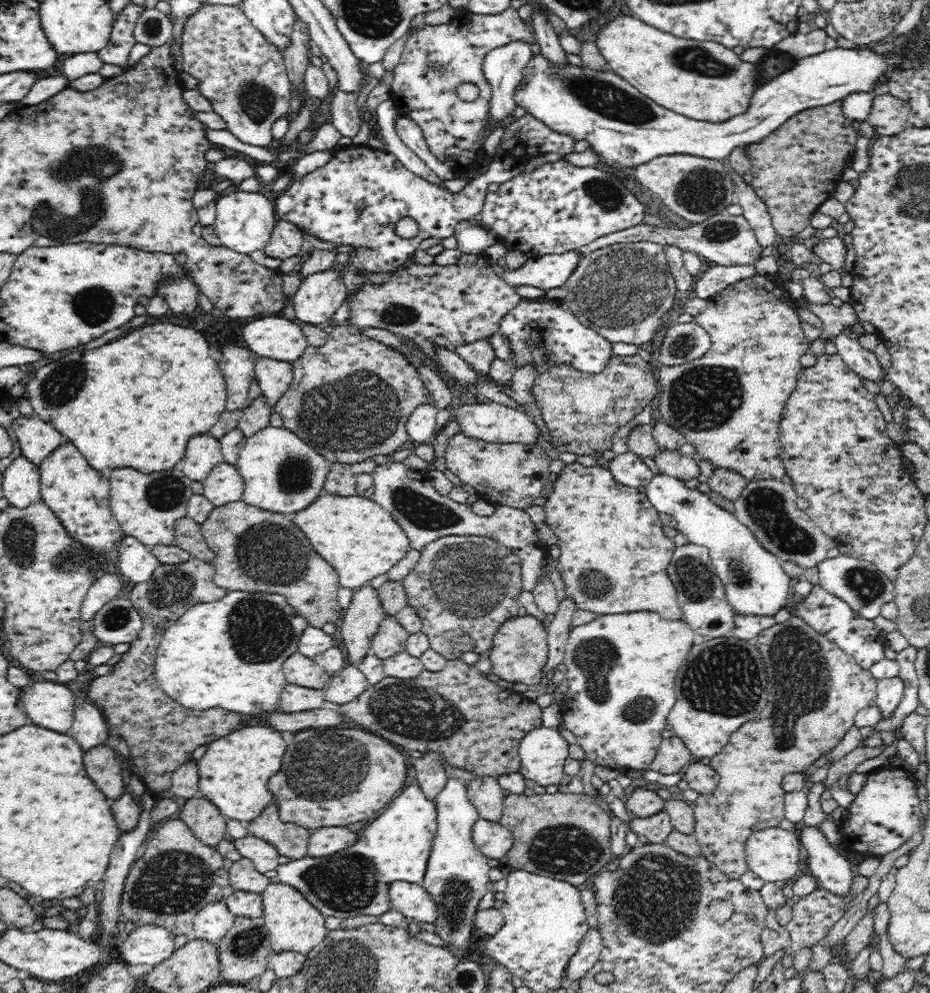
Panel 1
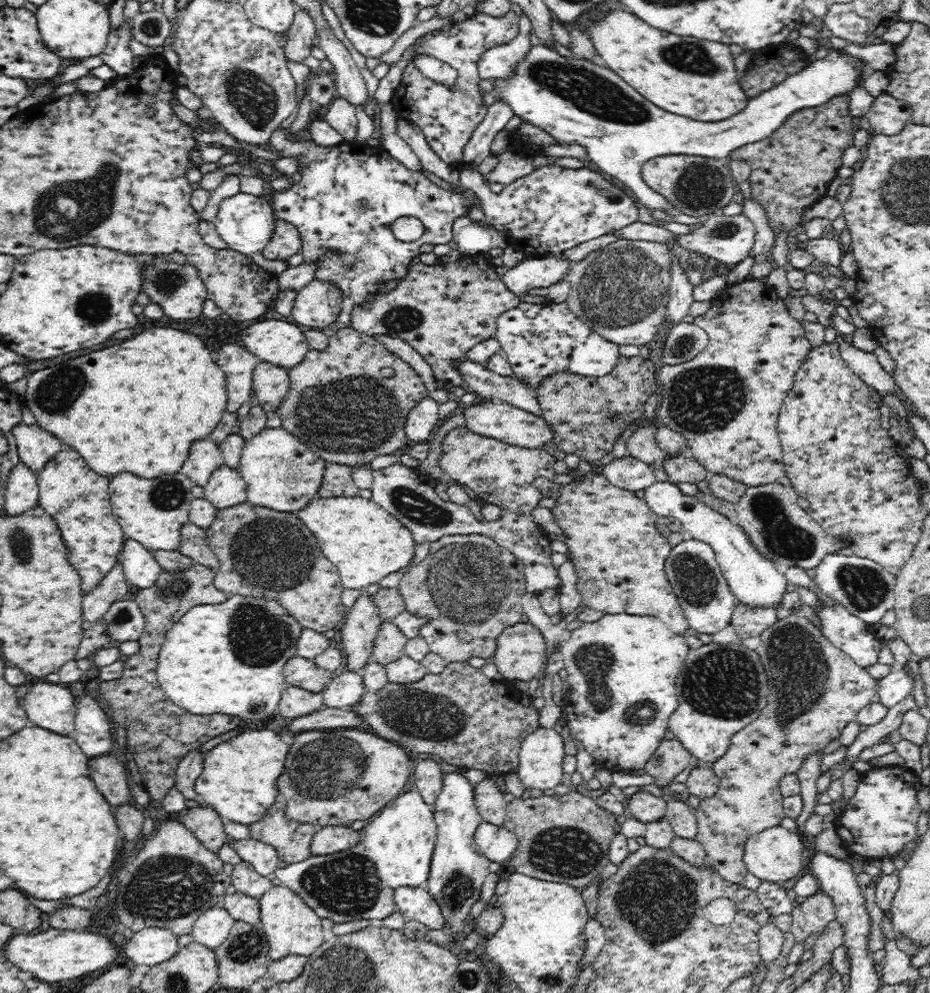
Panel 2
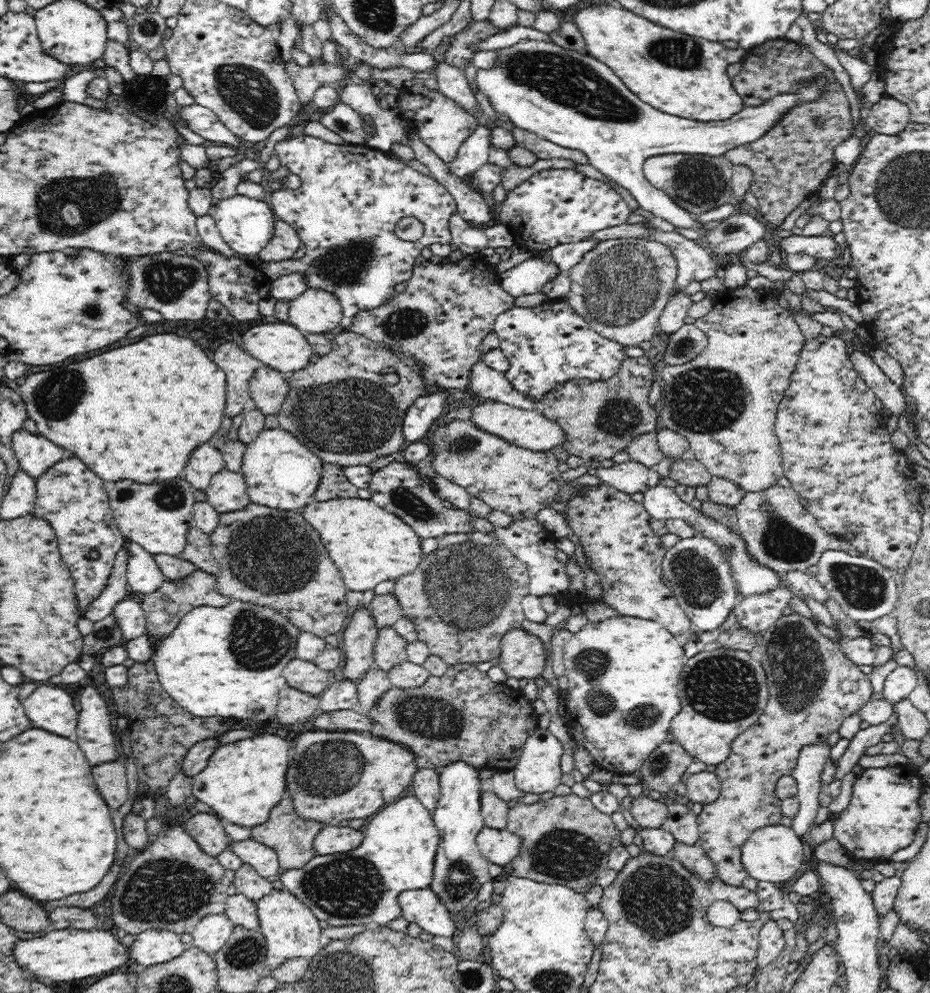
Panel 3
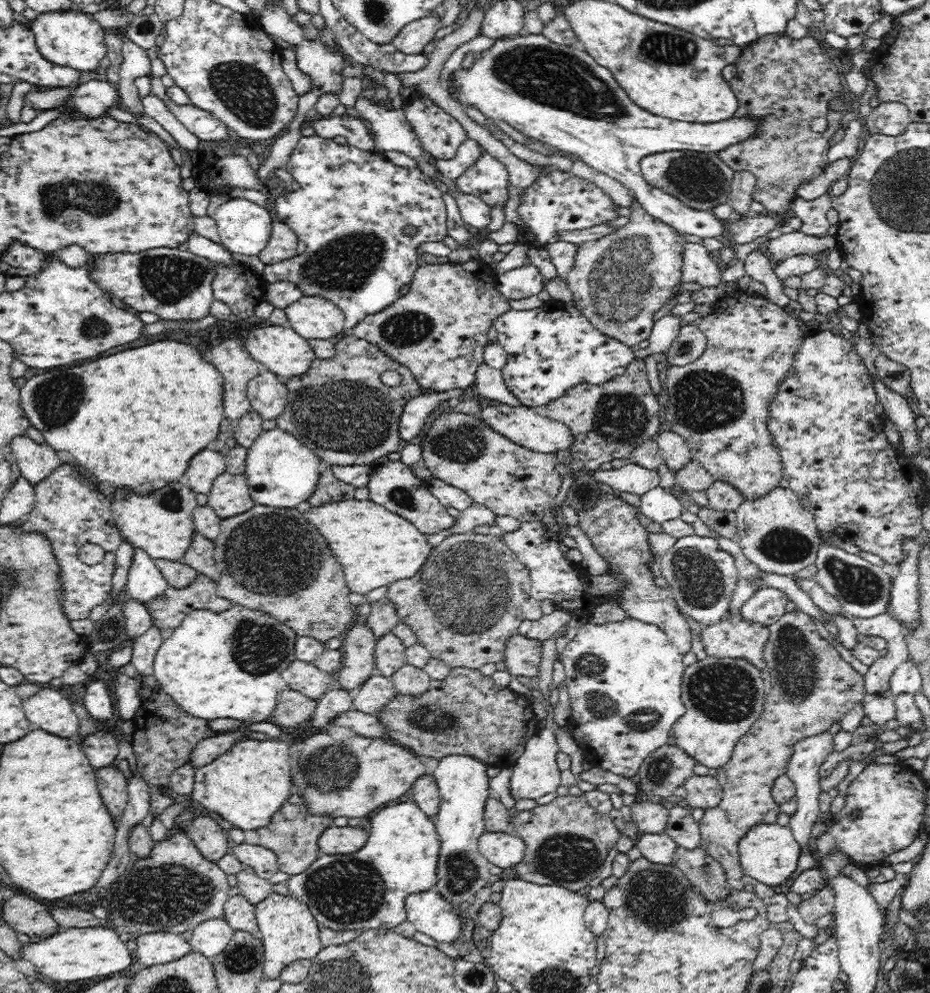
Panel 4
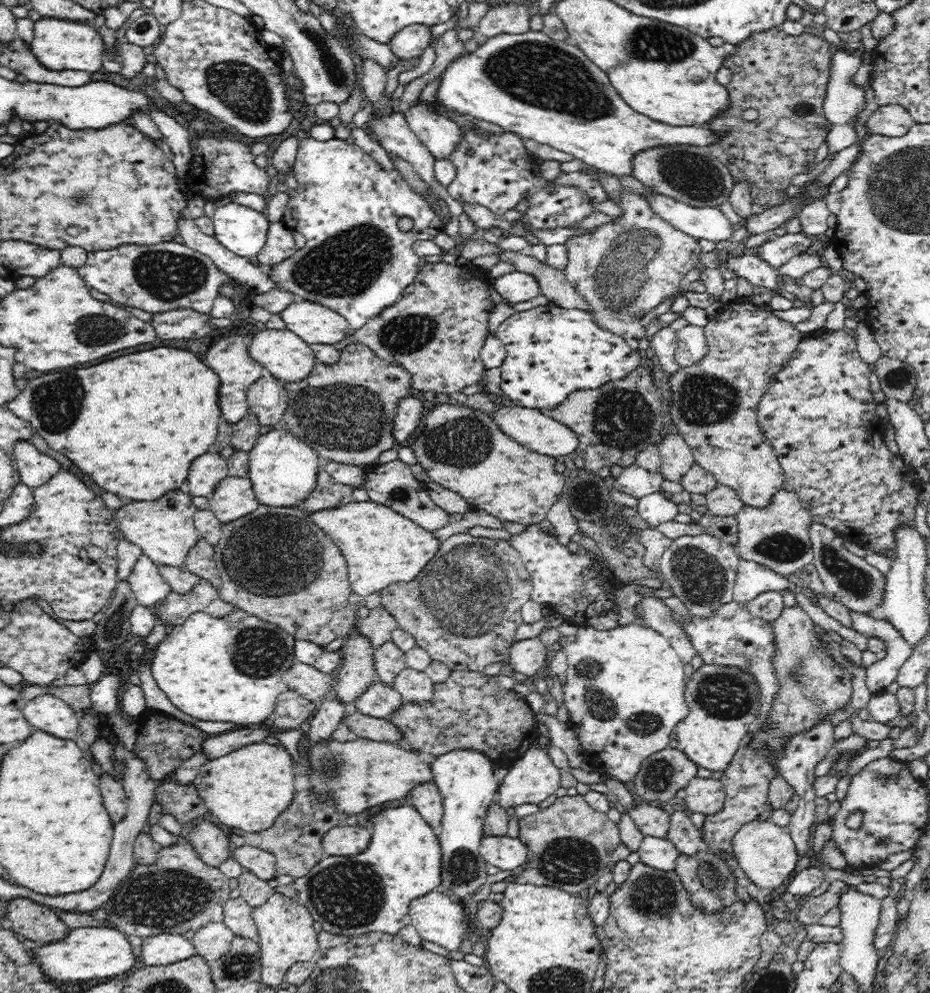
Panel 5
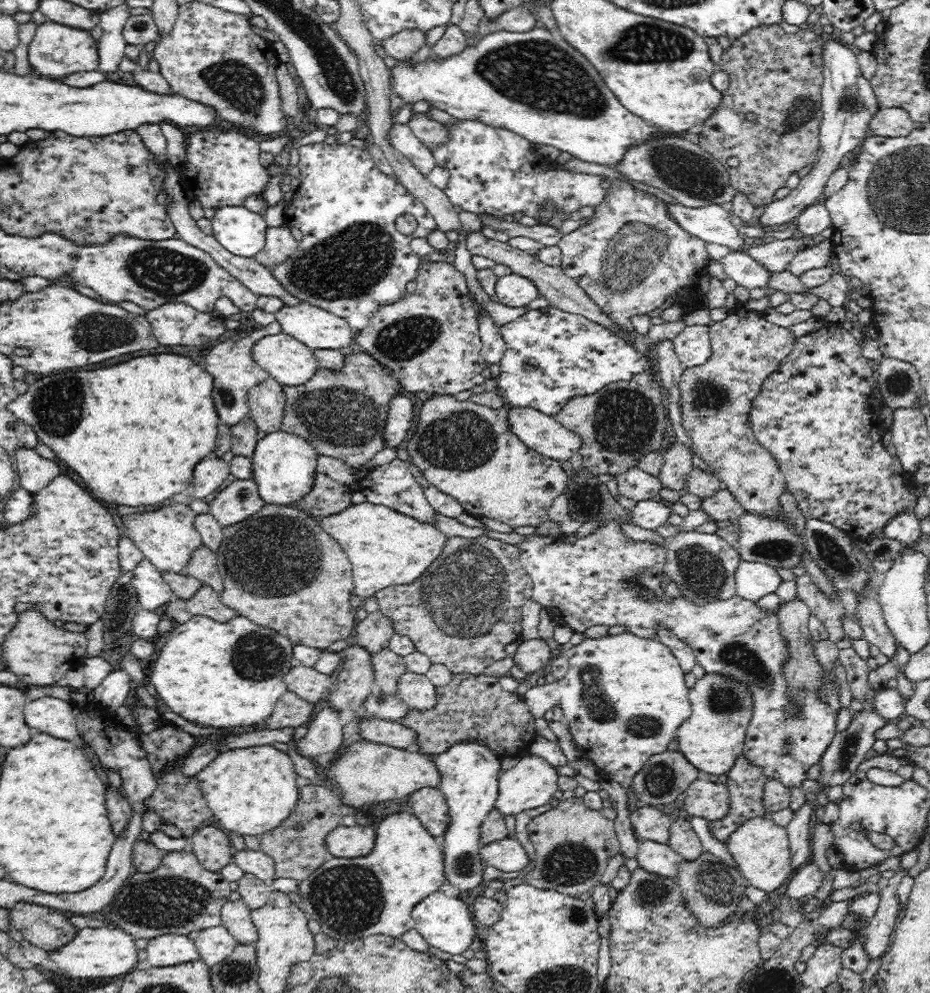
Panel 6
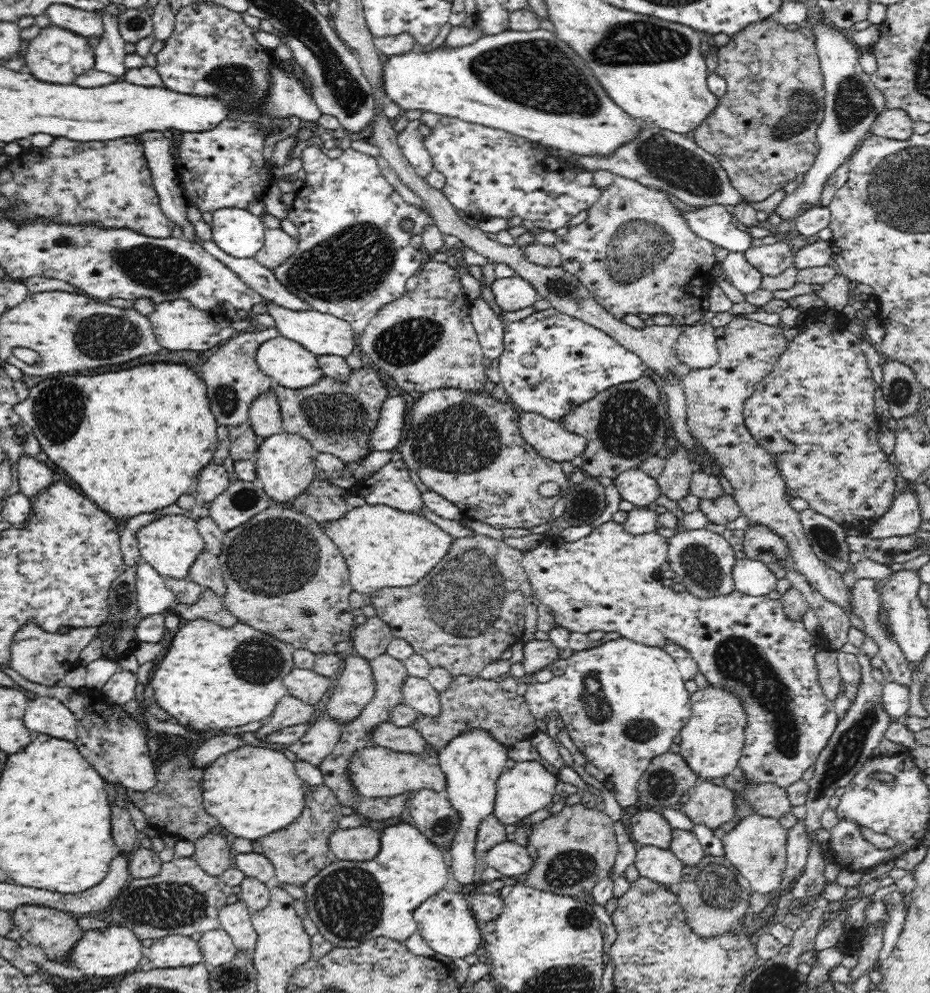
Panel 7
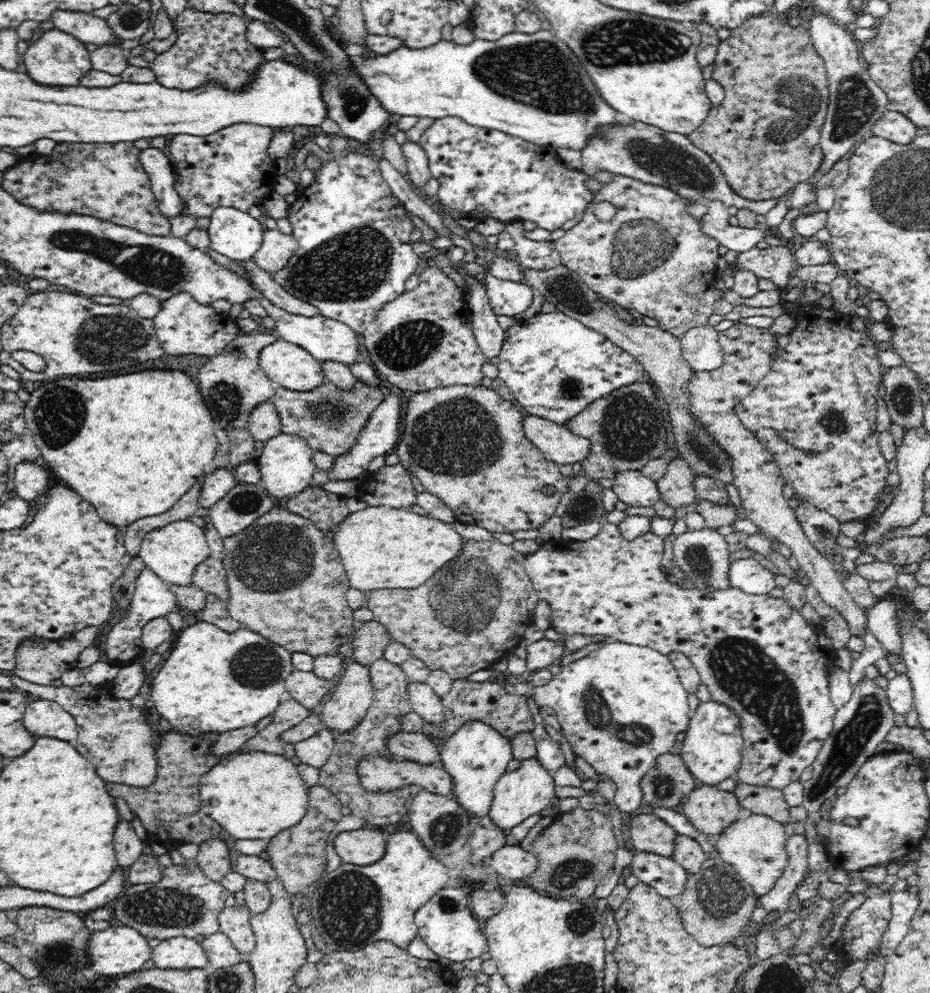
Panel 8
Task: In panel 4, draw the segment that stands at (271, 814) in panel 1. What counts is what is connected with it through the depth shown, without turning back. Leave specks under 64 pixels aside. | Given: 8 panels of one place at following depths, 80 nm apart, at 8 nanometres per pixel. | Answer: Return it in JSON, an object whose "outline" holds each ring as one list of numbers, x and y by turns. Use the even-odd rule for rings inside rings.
{"outline":[[295,793,274,813,270,824,257,830,259,844,274,852,280,871,292,876,304,872,322,855,319,849,319,836,334,825,334,818,329,814,312,814,306,806,304,797]]}

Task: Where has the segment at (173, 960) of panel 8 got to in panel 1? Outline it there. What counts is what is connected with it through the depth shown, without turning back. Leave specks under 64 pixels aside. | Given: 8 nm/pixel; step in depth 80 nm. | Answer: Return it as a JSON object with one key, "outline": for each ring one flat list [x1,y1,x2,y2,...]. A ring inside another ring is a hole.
{"outline":[[148,924,136,927,122,946,121,956,126,963,156,966,168,960,176,951,175,934,167,928]]}

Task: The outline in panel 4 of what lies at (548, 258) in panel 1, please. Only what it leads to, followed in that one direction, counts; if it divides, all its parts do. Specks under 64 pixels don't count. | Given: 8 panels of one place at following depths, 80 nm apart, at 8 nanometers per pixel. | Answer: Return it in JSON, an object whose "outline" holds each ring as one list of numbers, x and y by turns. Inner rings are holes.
{"outline":[[529,261,514,270,496,277,498,291,510,300,522,300,540,294,543,290,542,274]]}

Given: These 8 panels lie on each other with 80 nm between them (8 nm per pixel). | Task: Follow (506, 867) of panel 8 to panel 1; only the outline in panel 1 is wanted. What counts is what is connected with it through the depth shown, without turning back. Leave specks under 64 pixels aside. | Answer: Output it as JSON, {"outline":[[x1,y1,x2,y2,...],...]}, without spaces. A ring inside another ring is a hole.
{"outline":[[480,819,474,824,472,838,476,848,489,858,506,856,513,845,513,834,499,822]]}

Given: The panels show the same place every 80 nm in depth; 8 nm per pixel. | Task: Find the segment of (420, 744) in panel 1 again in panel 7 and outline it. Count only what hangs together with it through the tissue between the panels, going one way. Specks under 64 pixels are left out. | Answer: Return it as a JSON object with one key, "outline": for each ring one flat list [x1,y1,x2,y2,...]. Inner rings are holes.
{"outline":[[475,676,453,677,450,688,439,694,441,713,437,717,421,715,413,724,426,739,430,749,438,751,454,736,470,728,483,728,491,732,503,746,510,747,518,740,529,738,536,730,536,717,531,713,524,696,507,692,499,679,486,680]]}

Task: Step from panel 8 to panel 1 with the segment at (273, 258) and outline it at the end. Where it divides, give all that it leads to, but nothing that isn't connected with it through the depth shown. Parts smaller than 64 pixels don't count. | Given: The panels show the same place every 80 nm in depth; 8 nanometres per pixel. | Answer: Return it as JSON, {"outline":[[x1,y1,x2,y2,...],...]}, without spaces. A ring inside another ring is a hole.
{"outline":[[279,219,263,251,266,256,280,258,280,260,300,255,302,252,300,248,302,248,302,242,304,242,302,235,296,225,284,219]]}

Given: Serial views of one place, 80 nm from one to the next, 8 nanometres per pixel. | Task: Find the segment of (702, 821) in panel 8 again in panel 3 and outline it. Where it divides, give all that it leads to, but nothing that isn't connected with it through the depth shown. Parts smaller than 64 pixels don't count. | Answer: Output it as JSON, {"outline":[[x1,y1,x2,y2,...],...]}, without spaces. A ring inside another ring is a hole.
{"outline":[[715,773,687,774,684,784,690,804,712,804,720,796,721,782]]}

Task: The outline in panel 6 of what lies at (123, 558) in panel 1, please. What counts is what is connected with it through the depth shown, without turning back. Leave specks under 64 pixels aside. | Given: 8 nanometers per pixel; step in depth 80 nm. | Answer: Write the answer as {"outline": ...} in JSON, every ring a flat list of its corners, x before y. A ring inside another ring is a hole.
{"outline":[[148,559,142,560,131,571,132,584,138,593,141,609,160,612,173,600,170,585,164,582,162,573]]}

